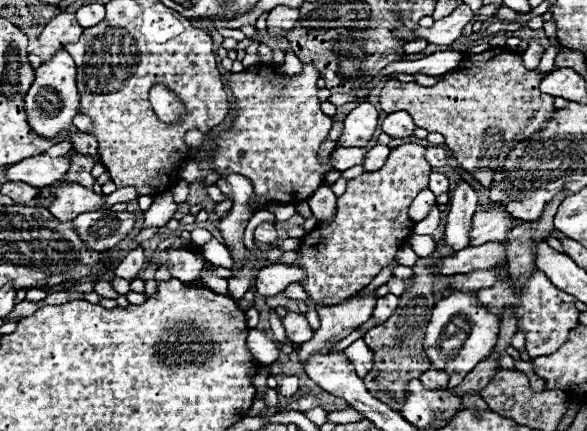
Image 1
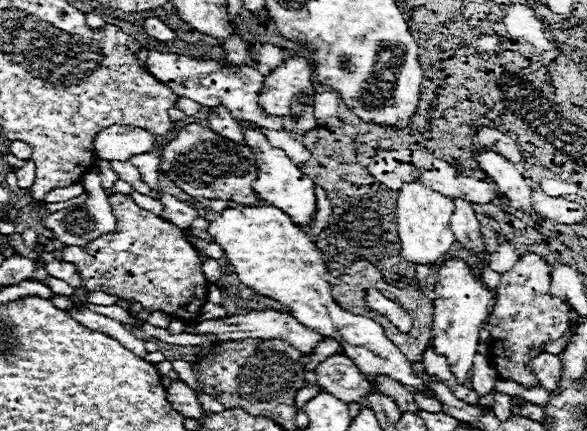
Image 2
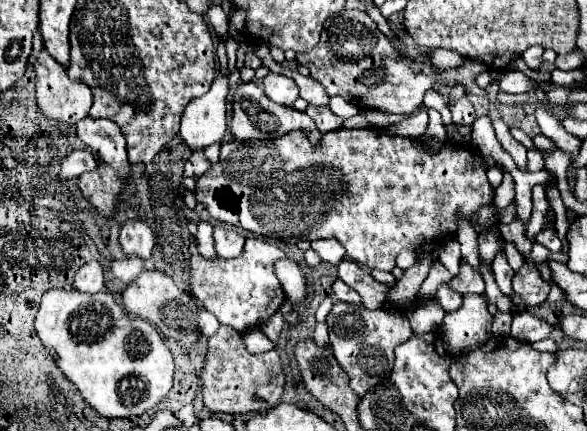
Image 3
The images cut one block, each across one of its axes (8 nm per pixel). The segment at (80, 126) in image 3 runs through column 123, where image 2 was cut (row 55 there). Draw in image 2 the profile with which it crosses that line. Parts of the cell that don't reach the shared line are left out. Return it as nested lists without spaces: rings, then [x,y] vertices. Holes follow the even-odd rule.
[[[140,46],[140,52],[136,54],[136,60],[156,76],[162,84],[168,84],[178,96],[196,100],[202,106],[216,108],[216,104],[224,104],[228,112],[236,120],[248,120],[254,122],[262,128],[272,128],[272,130],[282,130],[282,120],[268,116],[260,106],[258,106],[258,94],[264,84],[264,76],[254,68],[254,66],[234,66],[226,62],[216,62],[216,60],[196,60],[190,56],[180,56],[180,54],[170,54],[170,52],[156,52]]]

